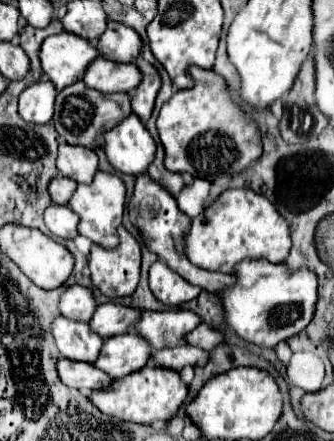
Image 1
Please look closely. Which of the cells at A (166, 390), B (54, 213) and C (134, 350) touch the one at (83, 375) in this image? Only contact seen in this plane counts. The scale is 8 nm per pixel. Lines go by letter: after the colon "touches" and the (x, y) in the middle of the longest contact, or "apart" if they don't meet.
A: touches (100, 388)
B: apart
C: touches (103, 371)

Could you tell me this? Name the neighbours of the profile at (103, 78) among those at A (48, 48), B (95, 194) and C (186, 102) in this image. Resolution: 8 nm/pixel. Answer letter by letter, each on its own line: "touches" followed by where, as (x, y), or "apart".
A: touches (87, 66)
B: apart
C: apart

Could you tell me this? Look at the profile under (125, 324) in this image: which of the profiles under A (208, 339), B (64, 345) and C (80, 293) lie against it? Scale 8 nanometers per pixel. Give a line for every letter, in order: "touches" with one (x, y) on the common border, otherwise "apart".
A: apart
B: touches (95, 332)
C: touches (92, 315)

